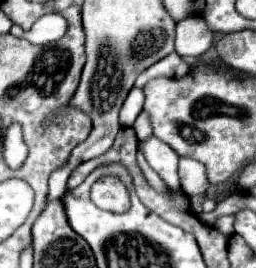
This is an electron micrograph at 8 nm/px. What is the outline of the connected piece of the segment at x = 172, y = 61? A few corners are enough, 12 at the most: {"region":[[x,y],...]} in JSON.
{"region":[[176,52],[146,68],[138,88],[150,80],[180,78],[190,66]]}

